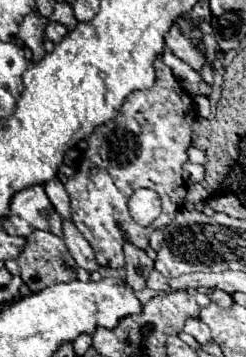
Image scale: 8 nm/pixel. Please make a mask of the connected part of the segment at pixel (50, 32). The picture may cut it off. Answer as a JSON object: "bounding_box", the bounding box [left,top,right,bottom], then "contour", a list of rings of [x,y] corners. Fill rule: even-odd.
{"bounding_box":[45,22,67,44],"contour":[[[49,22],[49,24],[47,24],[45,36],[47,36],[51,42],[59,44],[59,42],[65,38],[65,34],[67,34],[67,28],[65,28],[63,24],[59,24],[59,22]]]}

